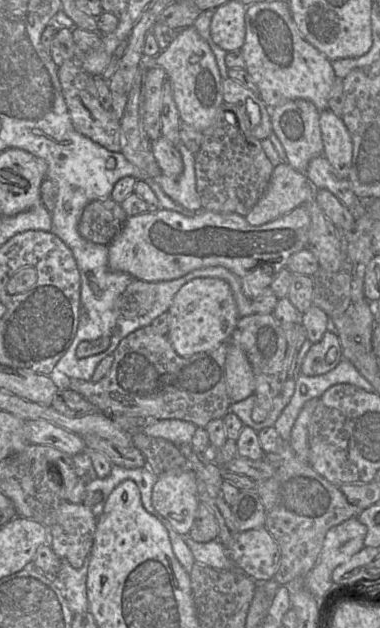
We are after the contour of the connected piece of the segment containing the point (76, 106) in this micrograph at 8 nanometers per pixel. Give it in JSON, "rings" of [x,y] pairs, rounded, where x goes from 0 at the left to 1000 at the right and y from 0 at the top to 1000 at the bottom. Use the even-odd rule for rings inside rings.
{"rings":[[[168,97],[153,105],[153,123],[168,159],[197,207],[295,242],[318,240],[316,194],[303,182],[276,174],[255,151],[250,124],[224,115],[208,100]]]}

